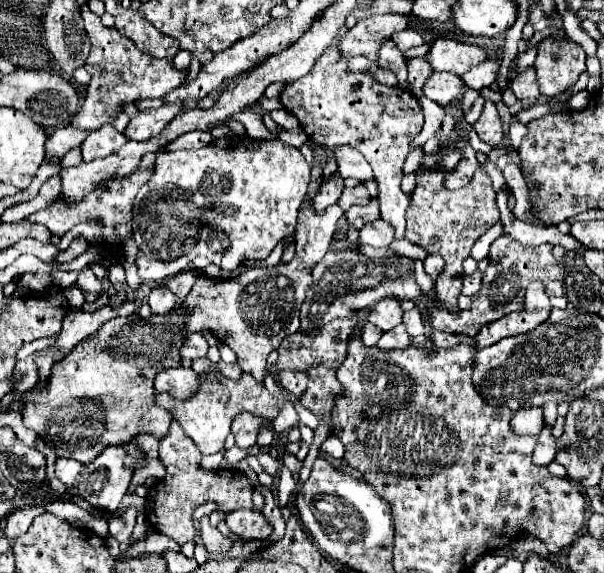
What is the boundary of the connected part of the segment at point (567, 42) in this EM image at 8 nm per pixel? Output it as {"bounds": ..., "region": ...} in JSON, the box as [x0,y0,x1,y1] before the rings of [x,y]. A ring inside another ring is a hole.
{"bounds":[533,37,587,97],"region":[[[547,37],[539,41],[537,59],[533,65],[539,79],[539,91],[553,97],[573,87],[579,75],[585,71],[585,59],[587,55],[583,47],[569,37]]]}

